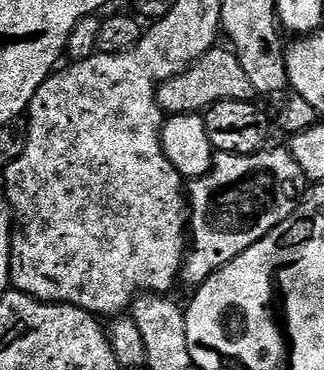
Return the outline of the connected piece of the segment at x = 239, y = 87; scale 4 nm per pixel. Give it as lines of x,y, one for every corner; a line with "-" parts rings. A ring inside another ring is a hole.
215,47
207,51
190,69
167,79
157,87
157,102
162,113
201,115
206,109
220,101
254,100
255,94
251,87
251,79
247,79
247,74
243,71
243,63
239,63
232,48
221,48

